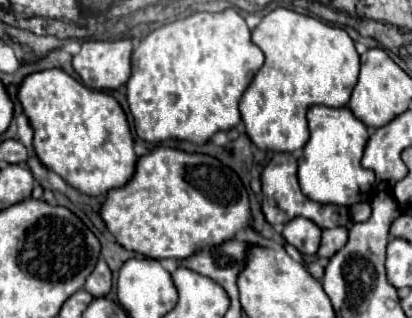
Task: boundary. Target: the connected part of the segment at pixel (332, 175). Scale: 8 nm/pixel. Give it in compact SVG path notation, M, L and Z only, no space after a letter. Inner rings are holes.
M312 106L308 110L310 140L298 158L298 182L304 196L320 204L354 206L372 200L374 172L362 168L360 158L368 142L368 128L344 106Z

